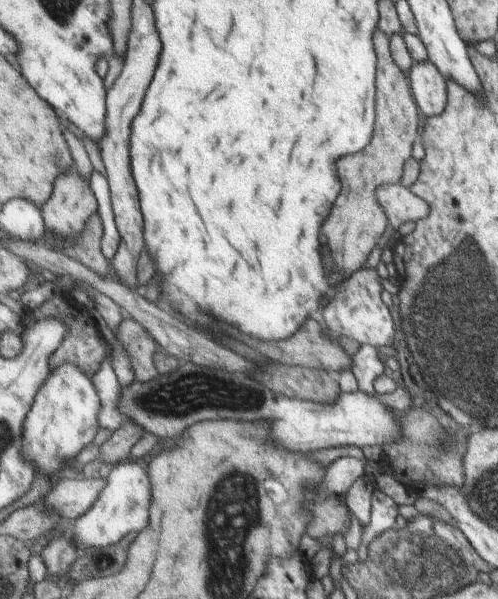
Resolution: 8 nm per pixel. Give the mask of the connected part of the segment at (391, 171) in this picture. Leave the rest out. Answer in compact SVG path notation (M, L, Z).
M373 31L373 47L377 55L375 69L375 127L373 127L373 143L365 147L365 151L345 155L341 159L341 183L345 183L345 191L341 191L341 199L337 199L337 207L333 207L333 215L329 215L329 223L325 223L327 245L331 247L333 263L343 271L360 269L367 259L369 251L385 231L387 219L379 205L375 203L373 191L381 183L391 183L389 179L399 179L405 160L411 155L411 143L417 133L417 108L409 93L410 83L405 75L393 63L387 51L387 35L381 31Z

